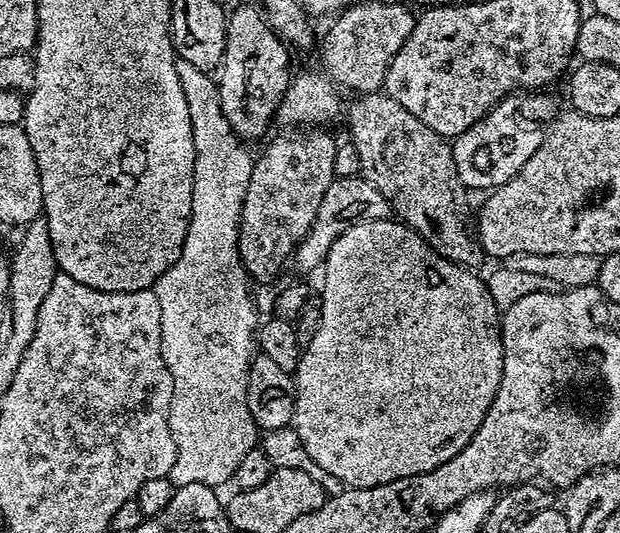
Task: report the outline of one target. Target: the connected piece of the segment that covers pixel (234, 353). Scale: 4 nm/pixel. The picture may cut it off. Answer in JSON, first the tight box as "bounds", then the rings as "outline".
{"bounds":[152,58,259,487],"outline":[[[176,58],[175,63],[179,76],[179,87],[183,87],[183,95],[187,95],[187,107],[191,111],[191,131],[195,143],[195,167],[193,168],[193,190],[191,191],[191,215],[189,216],[187,239],[183,243],[183,251],[175,264],[152,287],[153,293],[159,299],[161,354],[165,360],[167,371],[171,371],[171,379],[173,380],[173,398],[169,404],[169,426],[171,427],[171,435],[175,439],[177,454],[168,478],[175,486],[186,485],[187,483],[203,483],[204,485],[221,487],[224,481],[226,483],[232,482],[235,467],[239,467],[243,455],[247,455],[247,451],[258,444],[257,436],[259,436],[257,424],[251,419],[251,411],[247,407],[249,363],[255,356],[255,334],[259,324],[259,316],[257,317],[257,309],[253,306],[253,297],[249,294],[251,278],[245,272],[245,268],[242,267],[239,251],[237,250],[237,228],[241,222],[241,204],[245,198],[247,183],[251,183],[251,171],[253,170],[255,157],[254,154],[251,155],[245,150],[246,142],[237,136],[237,133],[231,127],[231,123],[227,123],[227,115],[223,115],[224,105],[221,104],[219,99],[218,82],[214,78],[212,81],[212,76],[209,73],[199,71],[187,60]]]}

